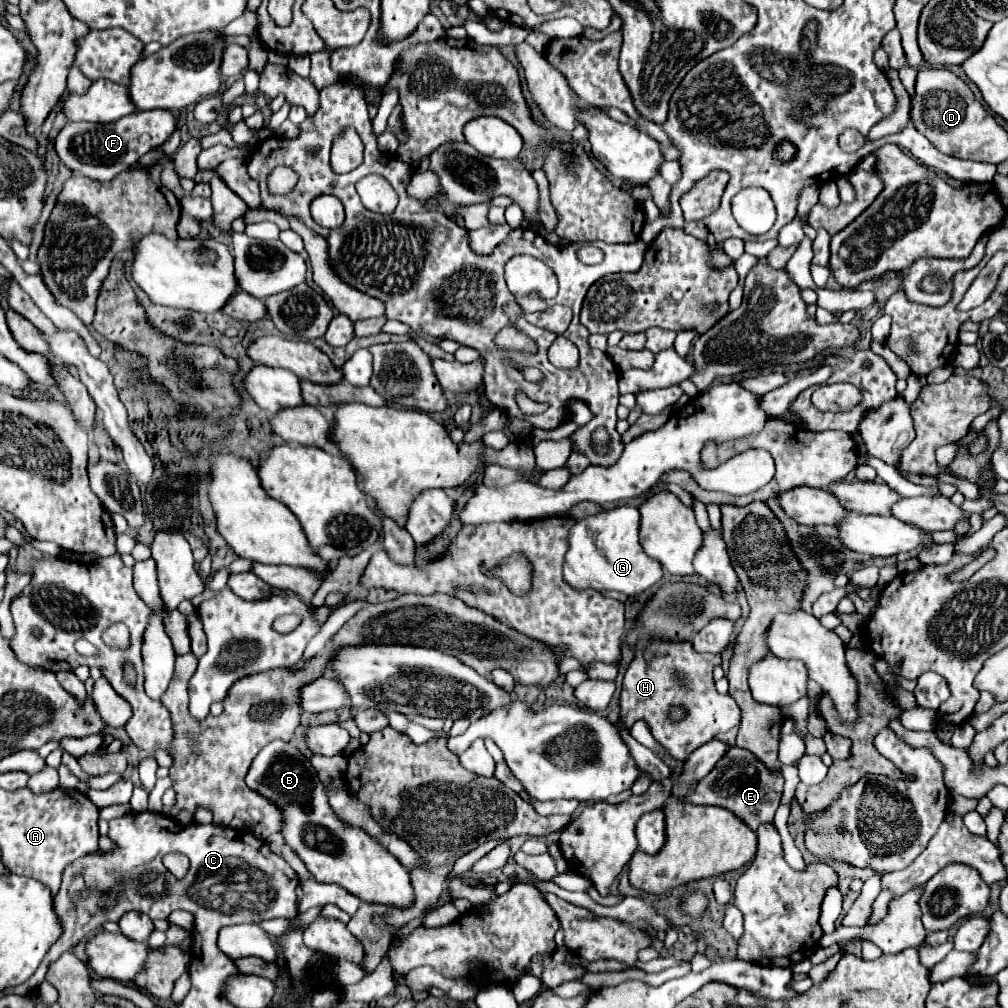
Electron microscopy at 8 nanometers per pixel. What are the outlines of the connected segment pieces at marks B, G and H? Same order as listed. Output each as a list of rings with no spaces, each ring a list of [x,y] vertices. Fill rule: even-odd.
[[[286,741],[268,743],[254,759],[246,785],[272,801],[282,811],[282,837],[298,853],[310,875],[322,883],[340,883],[346,891],[368,903],[410,907],[414,901],[408,869],[384,849],[384,845],[342,821],[330,807],[324,783],[320,781],[310,759]]]
[[[620,505],[614,509],[604,509],[594,515],[594,521],[576,521],[570,531],[568,531],[568,551],[564,555],[564,567],[562,575],[564,581],[574,587],[574,591],[586,591],[586,589],[596,589],[596,591],[620,591],[624,595],[638,595],[646,589],[650,589],[654,583],[662,579],[662,565],[660,561],[648,557],[640,543],[638,543],[638,519],[640,513],[636,507],[630,505]]]
[[[648,643],[636,651],[628,665],[620,691],[620,727],[630,729],[636,721],[646,721],[652,737],[674,761],[684,761],[696,747],[712,741],[718,733],[740,725],[740,709],[730,695],[720,695],[714,687],[712,671],[720,665],[720,655],[694,653],[692,643]],[[670,707],[686,707],[688,715],[680,723],[668,721]]]

